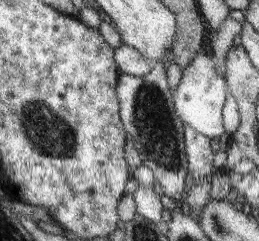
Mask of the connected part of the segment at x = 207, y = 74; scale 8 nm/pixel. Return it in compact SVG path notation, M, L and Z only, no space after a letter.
M198 50L193 55L191 62L181 70L179 84L171 94L175 113L183 124L209 139L217 139L220 134L223 134L222 109L228 91L225 80L215 72L213 60L209 60L205 52Z

